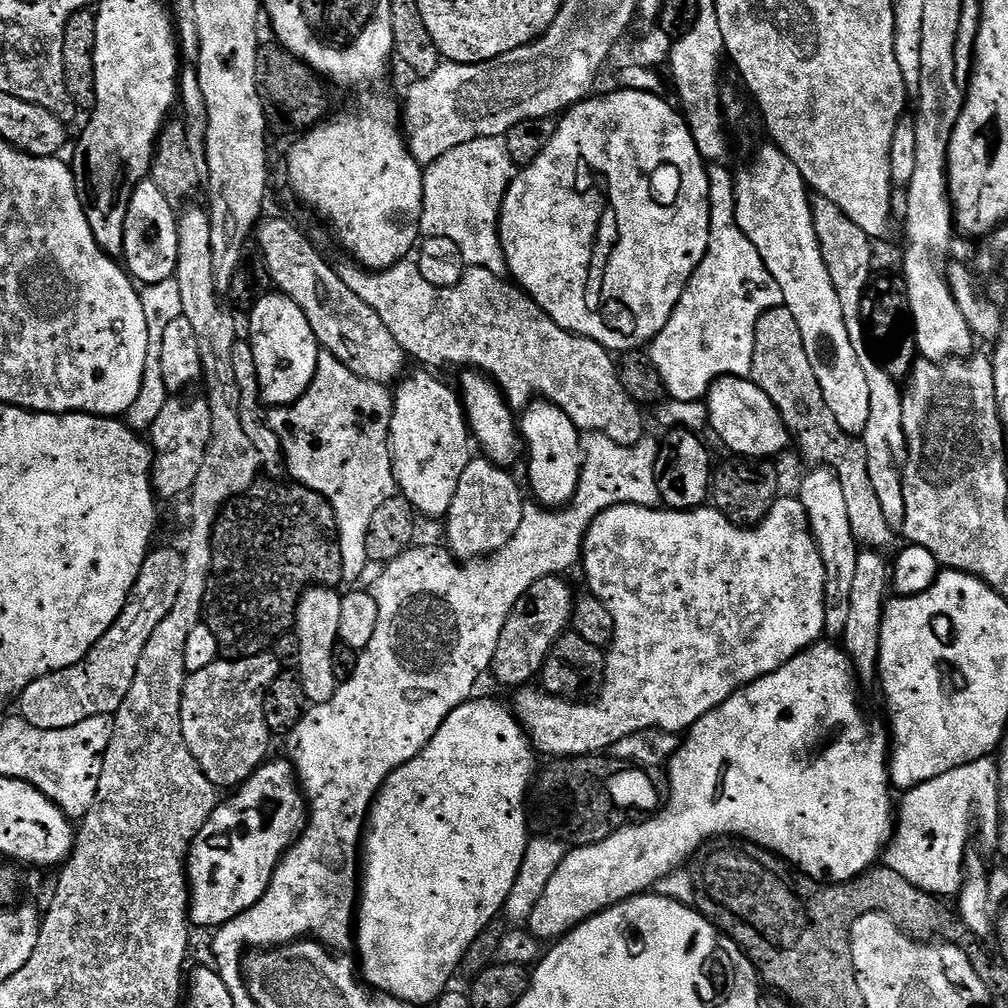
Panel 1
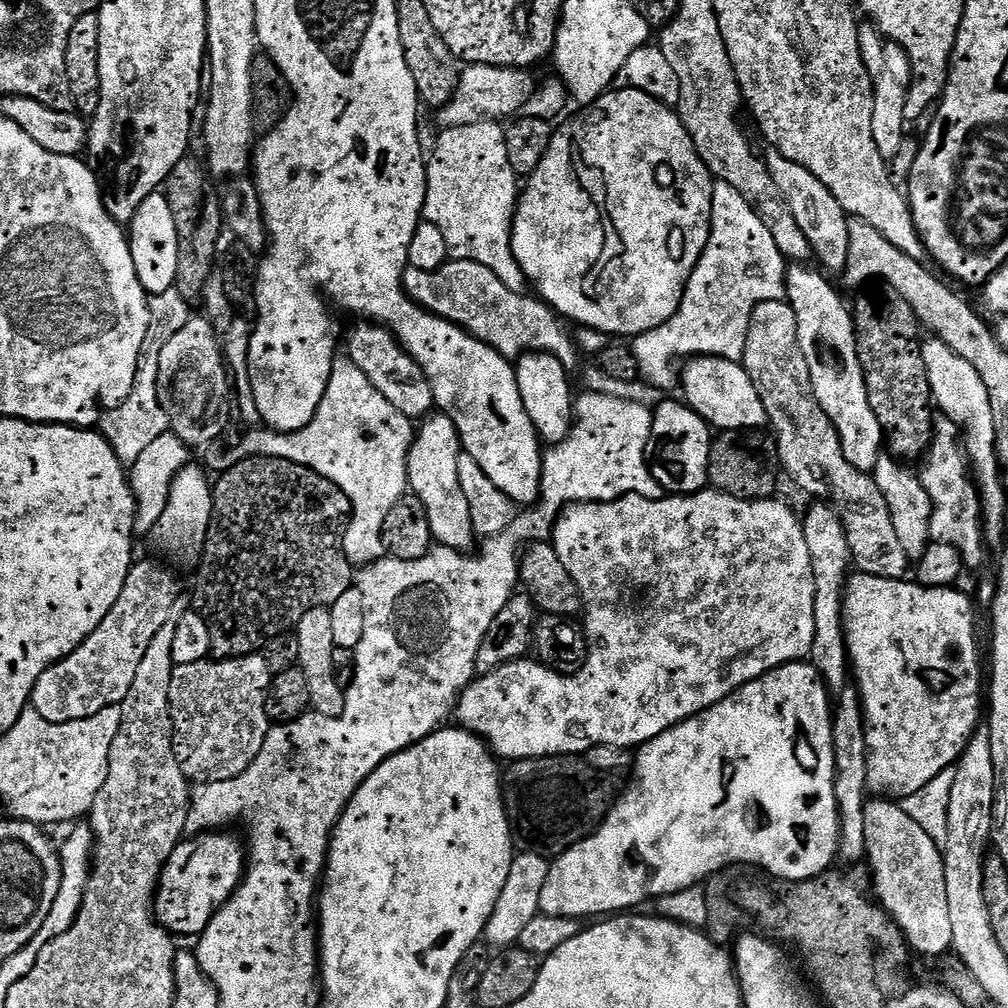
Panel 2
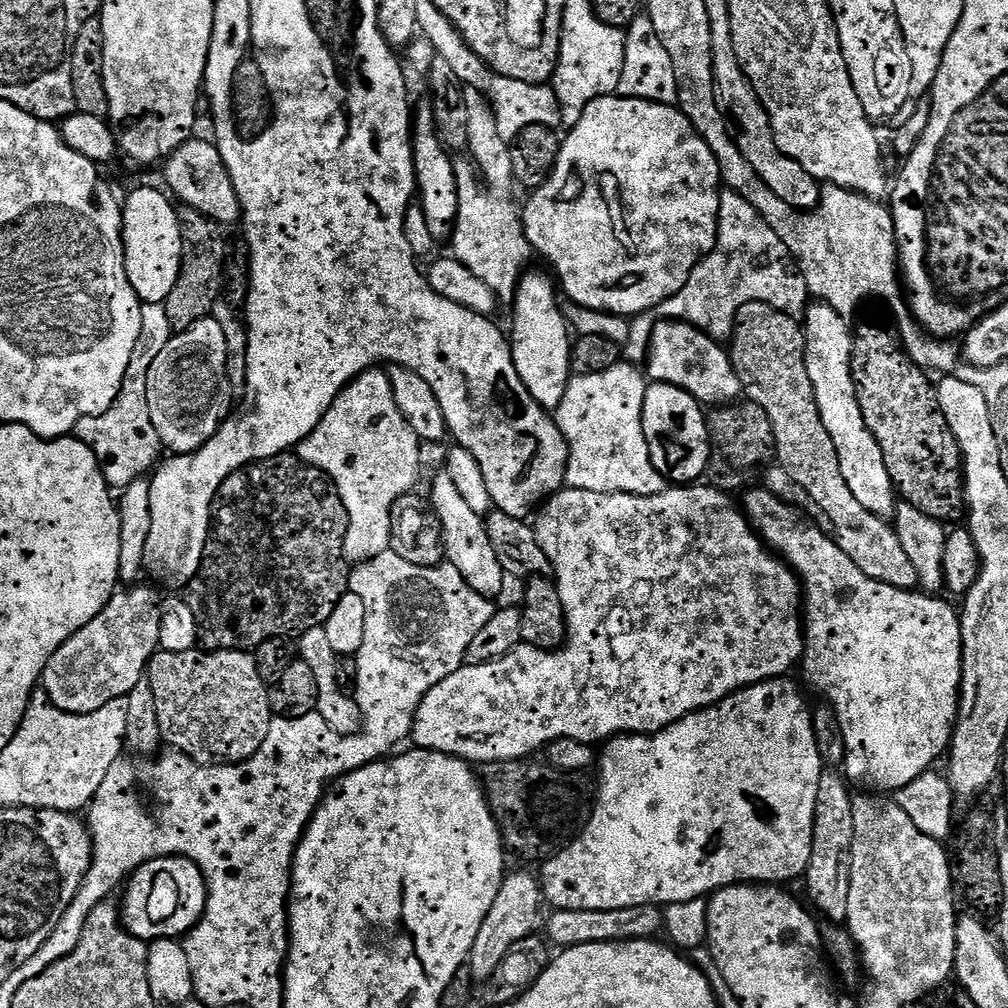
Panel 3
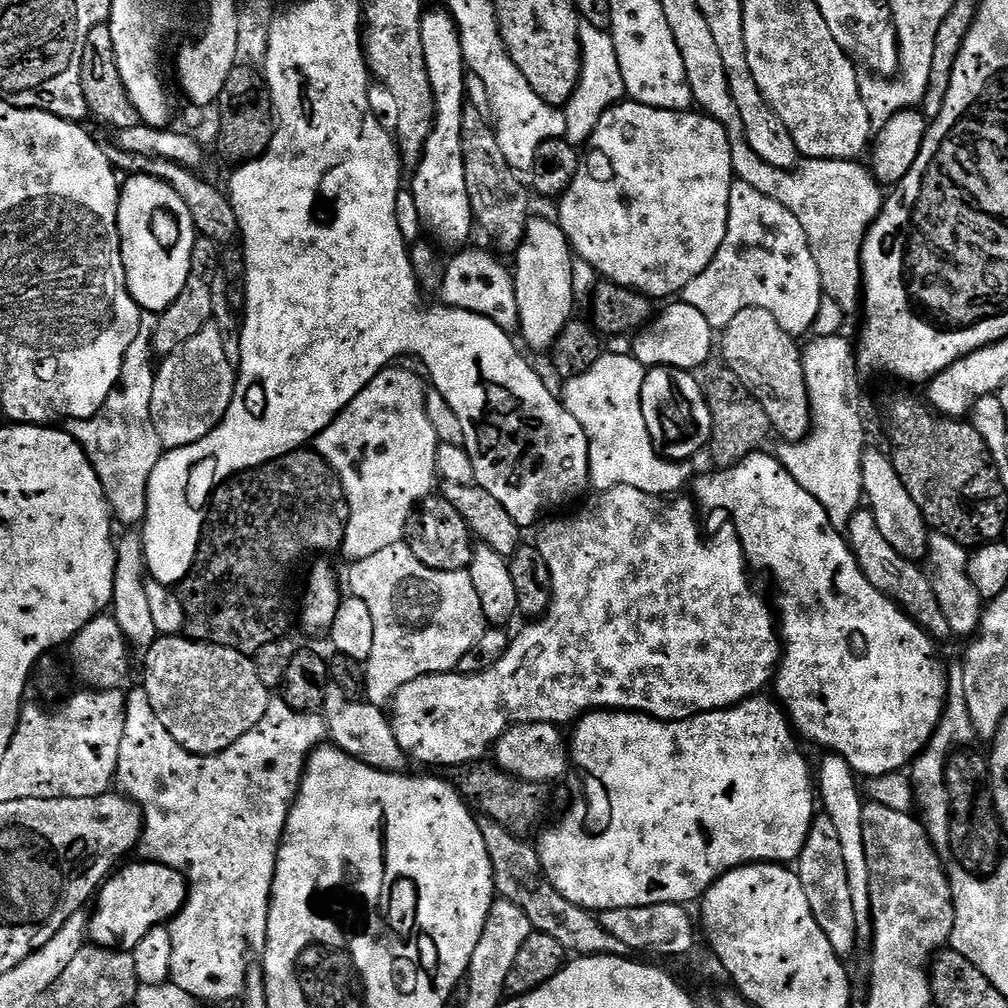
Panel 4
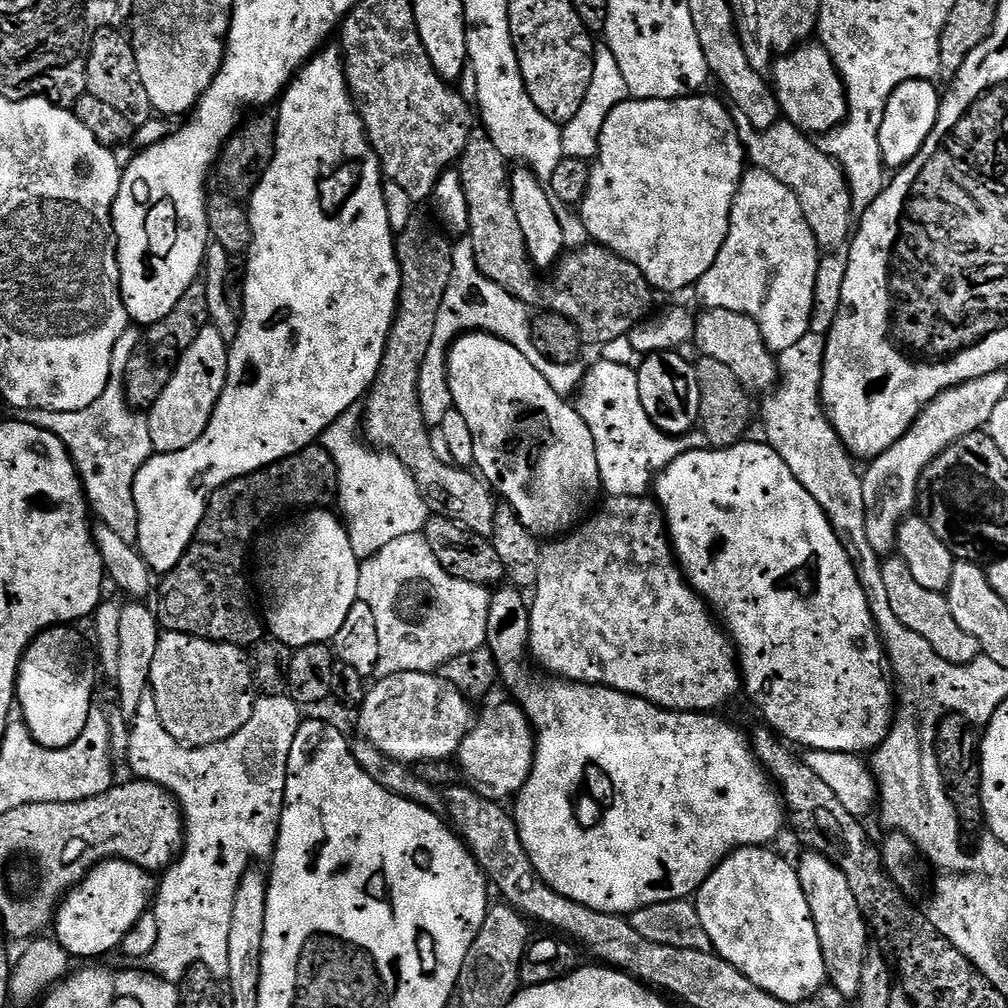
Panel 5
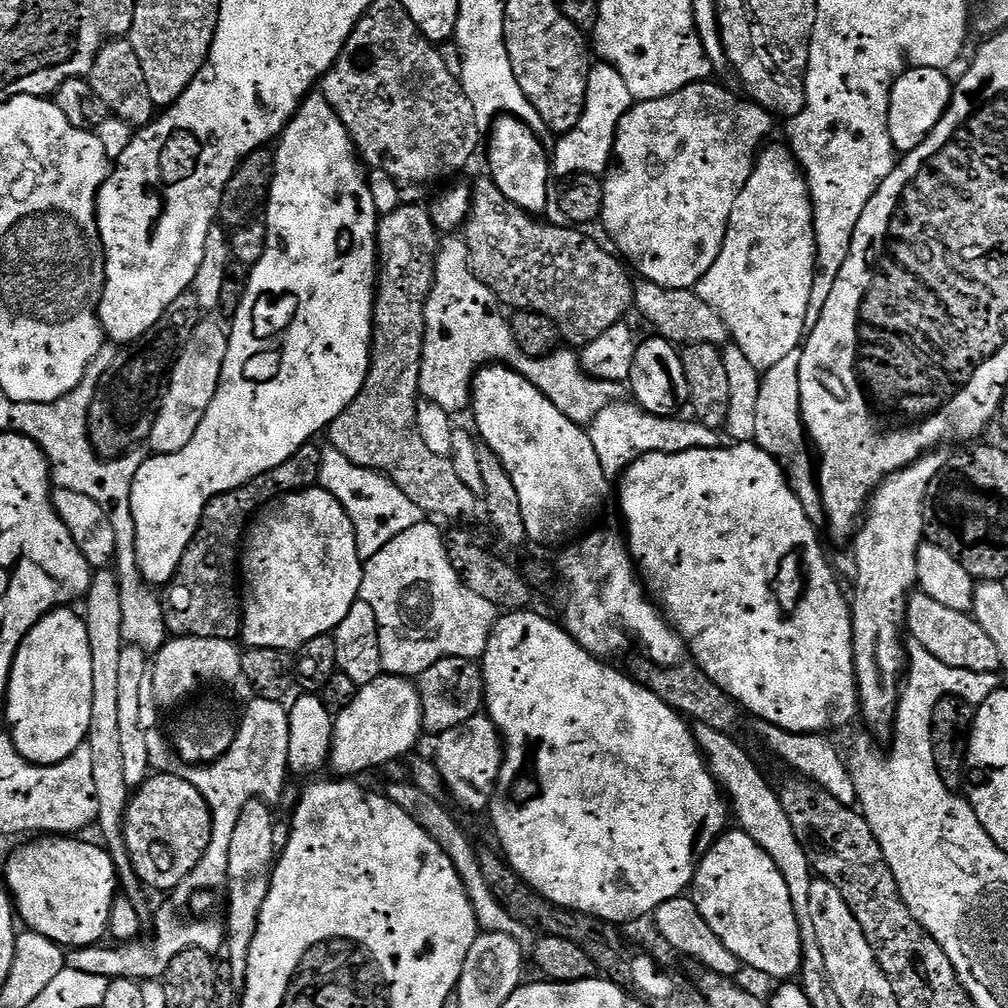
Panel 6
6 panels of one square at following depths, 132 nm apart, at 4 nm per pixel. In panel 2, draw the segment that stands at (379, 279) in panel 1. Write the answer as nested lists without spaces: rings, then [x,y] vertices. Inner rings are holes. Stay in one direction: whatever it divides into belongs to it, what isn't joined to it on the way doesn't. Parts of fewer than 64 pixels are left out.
[[[449,259],[433,272],[407,267],[404,290],[415,304],[466,329],[507,360],[515,362],[525,353],[548,352],[558,358],[564,368],[575,369],[578,348],[557,313],[535,295],[509,290],[493,272],[478,262]]]

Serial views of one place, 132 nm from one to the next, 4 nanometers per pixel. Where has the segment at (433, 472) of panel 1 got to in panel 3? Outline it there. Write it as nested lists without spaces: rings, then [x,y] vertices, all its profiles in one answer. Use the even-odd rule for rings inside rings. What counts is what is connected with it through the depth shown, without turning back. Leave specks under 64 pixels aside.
[[[441,474],[433,482],[430,503],[444,531],[444,551],[447,563],[453,564],[458,574],[462,574],[464,581],[478,594],[496,598],[496,595],[504,588],[506,573],[502,562],[498,562],[494,542],[490,542],[485,517],[474,514],[474,510],[470,510],[470,505],[462,498],[458,486],[454,486],[454,478],[447,474]]]

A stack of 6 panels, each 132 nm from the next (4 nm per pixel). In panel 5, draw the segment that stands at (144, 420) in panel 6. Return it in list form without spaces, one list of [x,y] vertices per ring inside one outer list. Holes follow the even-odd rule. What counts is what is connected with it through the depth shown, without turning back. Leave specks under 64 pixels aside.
[[[197,282],[191,284],[182,294],[178,306],[166,314],[166,318],[151,325],[141,335],[134,354],[130,354],[130,362],[126,362],[126,374],[124,375],[124,393],[128,399],[128,405],[137,410],[148,410],[166,390],[166,382],[170,382],[172,371],[178,366],[180,355],[198,338],[203,328],[209,327],[208,299],[206,298],[206,283]]]

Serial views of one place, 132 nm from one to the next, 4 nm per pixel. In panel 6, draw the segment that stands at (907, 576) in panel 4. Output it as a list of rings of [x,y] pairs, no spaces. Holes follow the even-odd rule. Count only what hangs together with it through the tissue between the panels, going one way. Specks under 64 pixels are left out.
[[[916,590],[908,598],[904,620],[907,635],[926,646],[926,650],[930,650],[930,654],[934,654],[938,662],[946,662],[946,666],[954,666],[958,670],[994,673],[1001,671],[998,646],[994,644],[990,634],[982,630],[973,615],[950,610],[950,606],[942,606],[942,602],[934,602],[934,598]]]

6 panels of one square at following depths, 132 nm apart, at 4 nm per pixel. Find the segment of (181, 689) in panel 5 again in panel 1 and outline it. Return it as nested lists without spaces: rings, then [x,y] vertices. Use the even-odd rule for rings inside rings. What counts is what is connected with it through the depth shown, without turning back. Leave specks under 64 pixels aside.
[[[267,651],[259,652],[256,656],[219,658],[205,669],[187,673],[180,707],[182,738],[186,738],[186,746],[190,754],[194,754],[202,774],[206,774],[206,778],[210,778],[210,782],[216,785],[217,789],[235,789],[254,775],[256,769],[269,759],[268,743],[273,743],[274,737],[266,726],[264,699],[274,678],[280,675],[281,671],[280,663],[271,651]]]

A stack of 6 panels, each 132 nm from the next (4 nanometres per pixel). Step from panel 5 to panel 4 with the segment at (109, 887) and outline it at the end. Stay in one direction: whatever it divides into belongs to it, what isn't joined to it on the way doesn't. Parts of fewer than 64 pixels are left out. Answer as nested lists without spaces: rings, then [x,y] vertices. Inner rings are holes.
[[[151,862],[135,863],[109,876],[95,897],[96,909],[90,912],[87,935],[97,948],[136,948],[150,930],[172,921],[188,900],[188,881],[181,872]]]

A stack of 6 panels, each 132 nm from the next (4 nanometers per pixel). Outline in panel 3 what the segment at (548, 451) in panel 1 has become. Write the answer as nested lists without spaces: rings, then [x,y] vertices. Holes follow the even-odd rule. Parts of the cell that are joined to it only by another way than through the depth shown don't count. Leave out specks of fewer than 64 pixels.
[[[525,271],[520,279],[520,285],[516,291],[516,299],[511,305],[512,332],[510,331],[510,343],[514,366],[518,370],[518,378],[522,378],[522,386],[530,390],[534,402],[542,407],[555,410],[562,402],[563,394],[572,371],[572,345],[573,337],[570,335],[570,327],[564,319],[564,309],[561,301],[556,301],[558,288],[551,279],[547,280],[540,272]]]

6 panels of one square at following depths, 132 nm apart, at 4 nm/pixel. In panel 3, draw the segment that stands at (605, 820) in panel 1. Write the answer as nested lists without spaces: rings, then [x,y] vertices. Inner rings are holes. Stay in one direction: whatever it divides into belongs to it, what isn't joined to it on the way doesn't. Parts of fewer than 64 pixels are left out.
[[[536,758],[503,760],[483,765],[482,783],[505,845],[511,851],[513,848],[524,860],[551,860],[593,823],[594,809],[598,804],[598,788],[593,777],[591,780],[584,772],[562,772],[547,762],[539,764]]]

